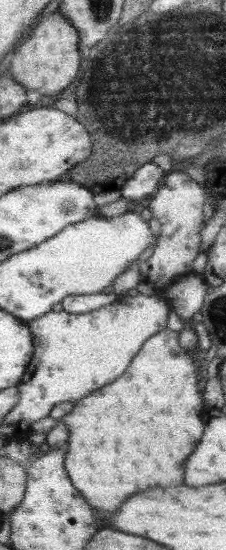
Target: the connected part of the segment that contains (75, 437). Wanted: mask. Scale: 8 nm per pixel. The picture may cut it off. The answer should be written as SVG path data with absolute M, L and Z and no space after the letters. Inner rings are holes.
M166 328L157 331L143 342L123 374L103 388L75 401L66 416L60 418L59 421L63 421L68 428L63 458L65 473L85 502L105 516L111 516L126 498L139 490L184 484L183 463L201 438L206 414L197 390L193 353L193 350L179 347L177 331Z

